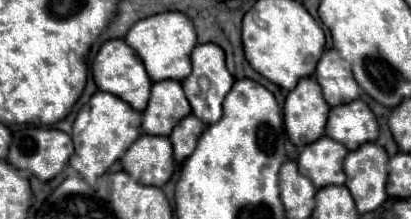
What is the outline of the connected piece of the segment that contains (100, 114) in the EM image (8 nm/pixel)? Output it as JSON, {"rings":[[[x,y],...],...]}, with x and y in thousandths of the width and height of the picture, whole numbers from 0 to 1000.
{"rings":[[[231,420],[221,457],[192,502],[182,557],[178,557],[178,658],[182,703],[168,721],[168,758],[202,804],[207,831],[221,849],[236,840],[236,822],[265,776],[265,758],[290,731],[304,685],[343,621],[343,521],[324,502],[309,466],[294,447],[265,429],[265,420]]]}

